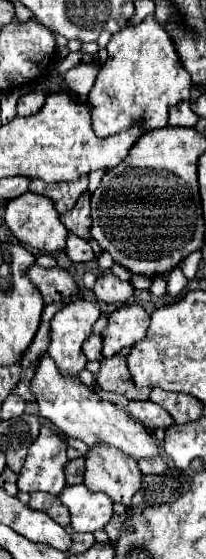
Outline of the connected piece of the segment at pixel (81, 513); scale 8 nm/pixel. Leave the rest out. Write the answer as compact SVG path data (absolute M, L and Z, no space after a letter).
M83 484L67 486L59 500L71 512L71 528L75 532L95 532L105 528L111 518L113 500L107 494L89 490Z

